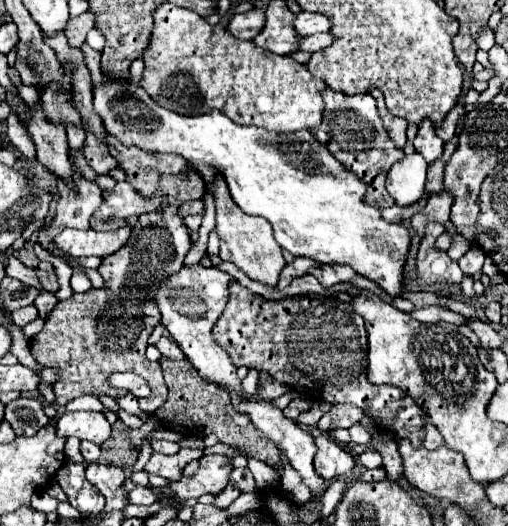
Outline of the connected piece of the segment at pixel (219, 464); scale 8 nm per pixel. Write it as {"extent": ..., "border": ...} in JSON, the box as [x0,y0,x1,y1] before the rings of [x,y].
{"extent":[153,454,233,506],"border":[[[223,454],[203,456],[195,476],[181,478],[179,482],[171,482],[171,490],[175,492],[175,498],[170,498],[161,490],[153,488],[157,494],[157,502],[165,502],[168,506],[179,506],[181,500],[191,500],[191,498],[199,498],[203,494],[221,492],[227,486],[229,474],[233,470],[231,462],[233,462],[233,458],[227,458]]]}

